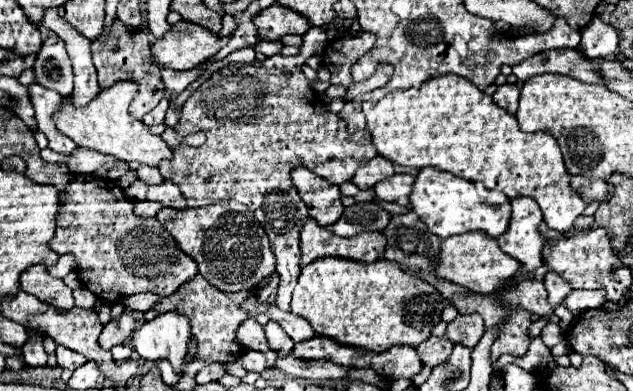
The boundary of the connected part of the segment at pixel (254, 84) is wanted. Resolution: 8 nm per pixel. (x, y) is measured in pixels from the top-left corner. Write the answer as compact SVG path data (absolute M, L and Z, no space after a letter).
M312 26L308 33L302 35L302 39L304 41L300 45L300 53L294 57L272 55L264 61L230 63L228 67L222 67L214 75L210 75L198 87L198 91L192 91L182 107L176 107L180 121L174 127L180 137L204 131L206 143L202 147L190 147L180 143L172 149L174 157L158 167L164 179L172 179L180 187L182 195L188 201L188 207L210 205L218 199L236 199L256 215L258 223L270 237L270 247L276 257L276 271L280 275L276 305L284 311L290 311L290 295L300 275L300 231L308 221L308 207L292 187L292 169L302 165L306 169L312 169L316 175L328 179L330 183L340 185L352 179L356 169L366 159L376 157L376 147L372 147L372 135L368 135L366 131L356 131L354 135L348 133L346 121L324 109L322 99L312 91L308 79L300 69L309 57L326 46L326 31Z

